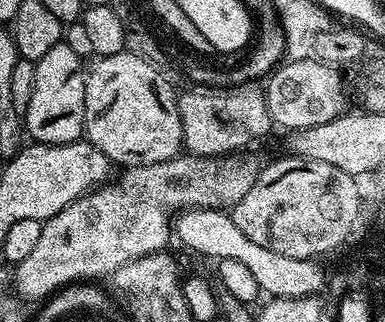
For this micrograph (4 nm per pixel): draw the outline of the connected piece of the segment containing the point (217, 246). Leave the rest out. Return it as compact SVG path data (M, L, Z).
M187 209L183 210L174 221L174 235L192 251L202 253L217 260L236 259L253 272L263 294L271 298L298 298L312 295L312 285L304 285L304 265L310 265L313 258L279 255L269 248L260 247L239 230L231 214L222 209Z

